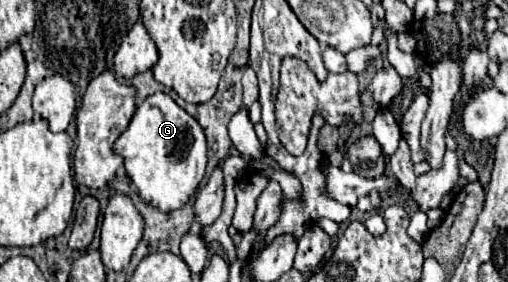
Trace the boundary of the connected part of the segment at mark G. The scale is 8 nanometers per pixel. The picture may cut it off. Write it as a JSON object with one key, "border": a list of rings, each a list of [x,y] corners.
{"border":[[[166,93],[148,95],[136,109],[112,151],[124,159],[124,169],[140,199],[164,213],[182,209],[196,193],[206,173],[206,137],[200,123]]]}

